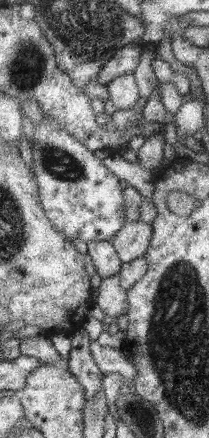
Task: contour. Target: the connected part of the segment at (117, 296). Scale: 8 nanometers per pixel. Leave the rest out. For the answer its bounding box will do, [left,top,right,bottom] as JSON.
[96,273,129,318]

